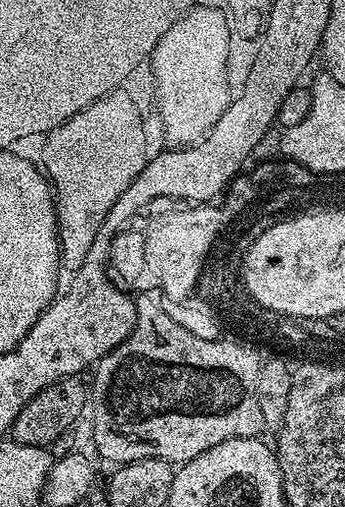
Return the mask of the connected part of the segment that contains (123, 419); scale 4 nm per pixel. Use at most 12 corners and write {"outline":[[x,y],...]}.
{"outline":[[143,294],[93,371],[111,465],[182,465],[265,426],[255,355]]}

